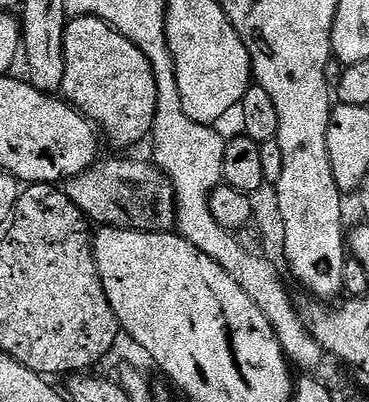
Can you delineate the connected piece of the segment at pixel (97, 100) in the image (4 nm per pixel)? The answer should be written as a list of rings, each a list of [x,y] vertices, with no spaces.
[[[77,16],[69,19],[68,29],[64,35],[64,53],[66,78],[62,89],[63,99],[77,108],[86,119],[92,121],[103,135],[105,132],[114,147],[132,148],[139,140],[147,141],[156,117],[158,90],[156,75],[146,54],[142,54],[142,50],[138,50],[134,42],[130,42],[121,32],[117,32],[97,16]]]

